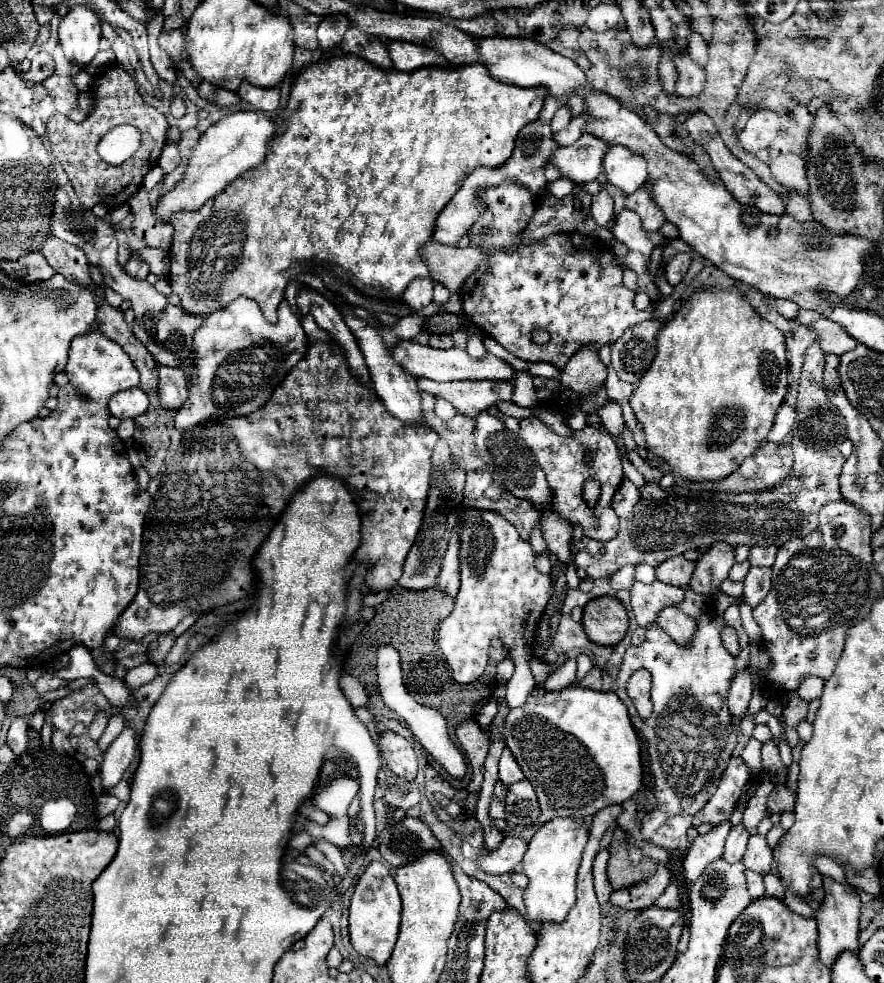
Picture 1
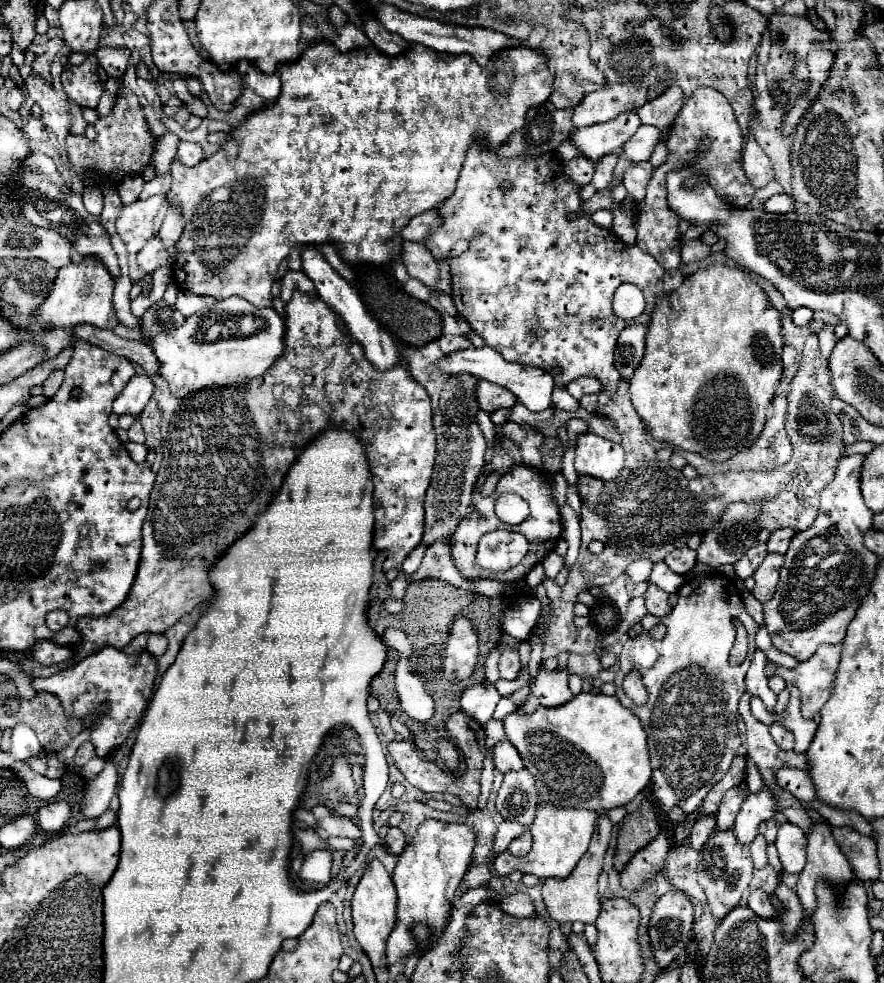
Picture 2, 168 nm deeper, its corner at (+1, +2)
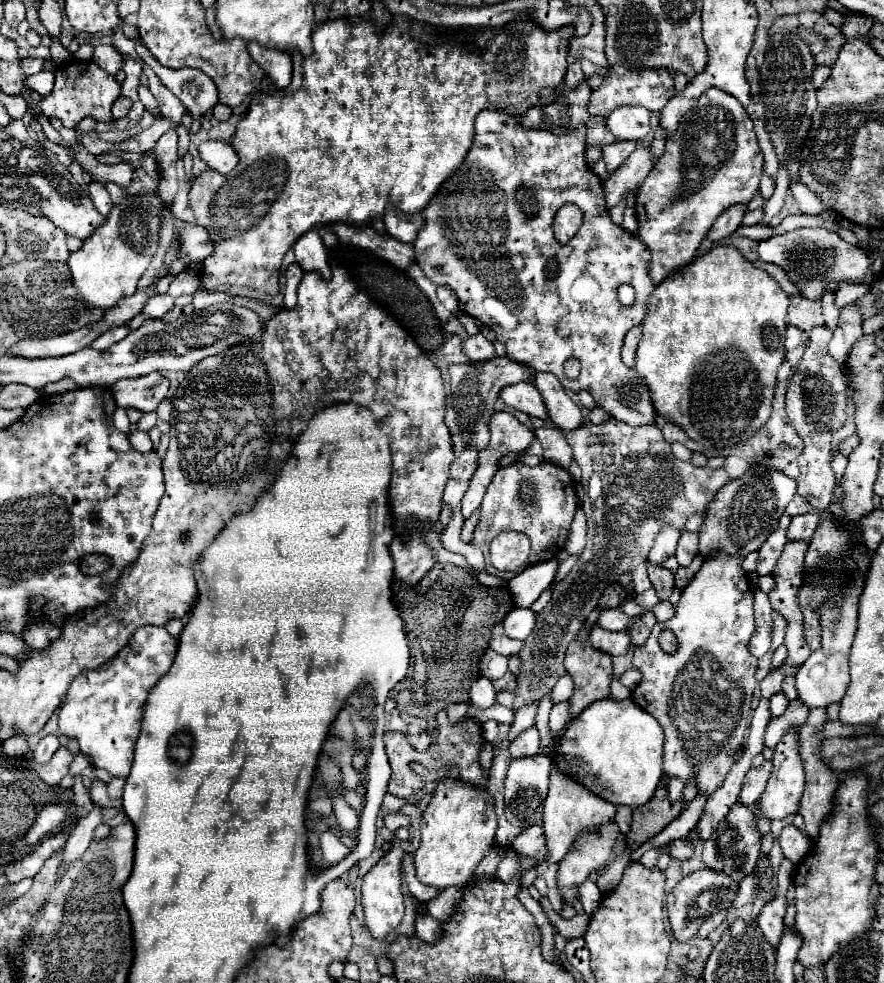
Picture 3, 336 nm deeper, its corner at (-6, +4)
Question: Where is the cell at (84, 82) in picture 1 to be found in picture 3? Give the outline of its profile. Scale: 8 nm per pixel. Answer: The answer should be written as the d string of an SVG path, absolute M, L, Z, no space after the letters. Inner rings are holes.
M73 60L65 66L57 68L53 90L47 96L39 96L37 104L47 118L55 116L63 122L63 126L75 128L79 124L79 120L85 118L85 116L111 122L113 120L111 106L119 96L121 96L121 86L115 80L115 76L105 74L105 70L101 70L93 60L89 60L89 62Z

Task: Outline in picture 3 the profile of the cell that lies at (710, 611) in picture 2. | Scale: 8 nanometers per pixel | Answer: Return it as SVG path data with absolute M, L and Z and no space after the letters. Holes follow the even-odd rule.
M725 554L707 558L681 592L675 616L667 622L657 622L647 642L633 650L633 668L641 672L641 682L631 690L631 700L655 716L665 732L663 774L667 778L681 778L685 784L695 782L697 794L705 798L711 798L723 784L727 772L735 764L735 754L745 744L751 696L757 682L755 672L759 660L749 652L749 640L755 634L753 590L747 582L747 574L741 570L741 560L743 558ZM663 628L673 630L677 636L675 654L667 654L659 648L657 636Z

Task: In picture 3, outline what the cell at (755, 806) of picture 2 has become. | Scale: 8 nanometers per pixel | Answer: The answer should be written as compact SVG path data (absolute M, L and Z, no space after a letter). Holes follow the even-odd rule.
M789 732L775 746L771 776L767 780L767 786L765 786L761 798L753 806L755 820L761 820L761 818L781 820L781 818L785 818L789 814L797 814L799 812L799 802L801 802L801 796L803 796L803 782L805 782L805 772L803 772L801 758L797 754L797 732Z

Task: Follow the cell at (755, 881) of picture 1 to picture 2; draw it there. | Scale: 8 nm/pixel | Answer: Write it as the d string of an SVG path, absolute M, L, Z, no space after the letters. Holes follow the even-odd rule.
M754 890L754 892L750 894L750 898L748 898L748 908L750 908L754 914L762 916L762 918L776 918L776 916L778 916L776 908L770 904L770 896L764 894L762 890Z

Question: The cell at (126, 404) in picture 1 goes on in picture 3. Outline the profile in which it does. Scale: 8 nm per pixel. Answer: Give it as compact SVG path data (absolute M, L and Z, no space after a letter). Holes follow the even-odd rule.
M147 374L141 378L125 378L111 386L111 394L121 408L135 408L141 412L157 410L159 402L167 398L169 380L159 374Z

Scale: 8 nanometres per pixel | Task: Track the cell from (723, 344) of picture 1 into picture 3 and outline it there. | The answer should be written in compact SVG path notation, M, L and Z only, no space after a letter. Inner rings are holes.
M715 246L711 248L711 252L707 252L705 256L693 260L689 266L685 266L685 270L679 270L679 274L675 274L673 278L667 278L665 282L661 282L653 294L647 300L649 306L649 314L647 320L641 324L643 328L643 338L639 342L639 350L637 350L637 362L635 362L635 370L639 372L641 378L645 378L649 392L651 392L651 402L653 408L659 416L663 416L665 420L669 420L671 424L683 428L691 440L699 442L705 450L723 450L727 446L735 446L741 444L745 440L749 440L751 436L755 436L755 432L759 432L769 416L771 416L771 400L775 394L775 384L777 384L777 370L783 364L785 358L785 330L787 330L787 306L789 306L789 298L787 294L779 288L779 284L761 268L755 268L753 264L749 264L741 252L737 252L731 246Z

